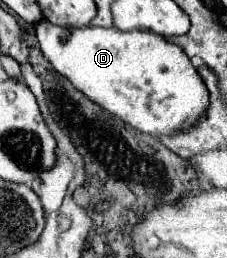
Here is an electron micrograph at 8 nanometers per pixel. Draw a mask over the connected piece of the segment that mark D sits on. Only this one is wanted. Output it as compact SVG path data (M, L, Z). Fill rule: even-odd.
M48 21L34 25L44 57L78 91L130 127L154 137L194 125L208 109L208 89L186 53L150 31L118 31L114 27L64 29Z

